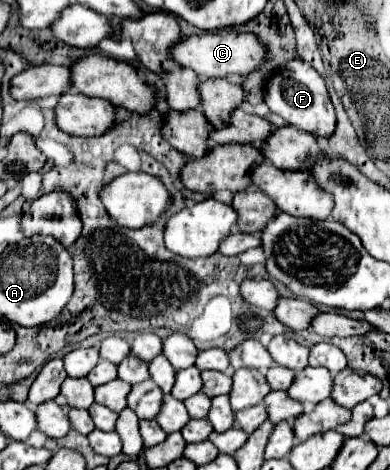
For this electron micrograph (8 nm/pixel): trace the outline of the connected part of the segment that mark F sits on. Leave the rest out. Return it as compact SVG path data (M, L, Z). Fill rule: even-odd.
M301 59L289 61L277 75L273 75L265 93L265 101L273 113L281 115L289 125L297 129L311 131L317 137L331 137L335 133L337 119L335 119L335 109L329 99L325 81L309 63Z

